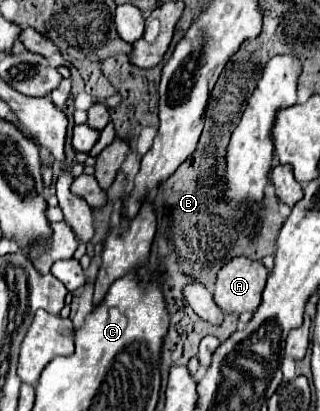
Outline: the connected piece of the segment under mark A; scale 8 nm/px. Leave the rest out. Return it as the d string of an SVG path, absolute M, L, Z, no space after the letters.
M233 258L217 274L215 302L231 314L255 312L267 282L267 268L259 260Z

